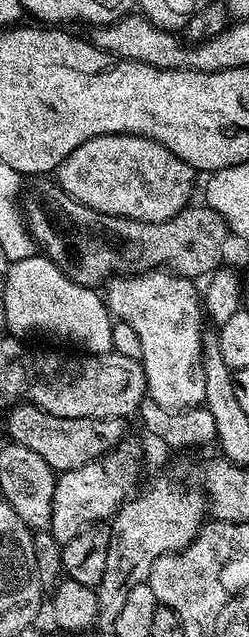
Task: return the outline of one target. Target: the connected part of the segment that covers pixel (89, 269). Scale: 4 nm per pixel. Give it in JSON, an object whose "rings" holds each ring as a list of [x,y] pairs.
{"rings":[[[32,181],[32,183],[23,188],[22,194],[19,196],[19,208],[23,212],[24,224],[27,227],[27,231],[32,236],[32,242],[39,248],[41,252],[47,258],[51,259],[53,263],[56,263],[62,269],[64,275],[71,277],[78,285],[83,287],[90,287],[93,289],[99,288],[105,281],[122,275],[141,275],[144,271],[154,271],[157,269],[171,269],[176,272],[177,275],[185,275],[190,280],[199,280],[199,275],[203,277],[211,276],[212,272],[217,270],[225,262],[224,259],[224,246],[227,245],[228,239],[230,240],[230,228],[227,221],[219,215],[213,207],[207,205],[189,205],[174,216],[172,219],[167,219],[161,223],[143,223],[137,219],[127,219],[126,217],[118,217],[117,215],[107,215],[101,211],[95,211],[90,209],[86,205],[82,205],[77,199],[71,199],[70,196],[60,188],[60,184],[55,181]]]}

